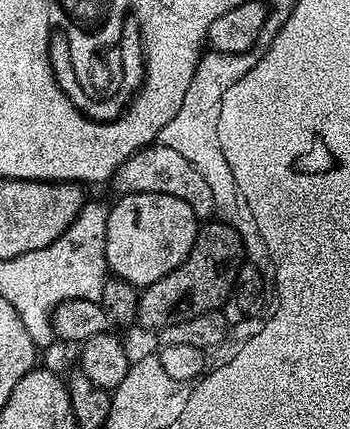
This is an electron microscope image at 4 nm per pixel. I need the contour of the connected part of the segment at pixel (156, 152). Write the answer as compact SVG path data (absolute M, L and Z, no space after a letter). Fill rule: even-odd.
M154 144L144 146L139 152L135 152L119 169L114 172L111 186L117 189L118 195L122 194L166 194L167 196L179 196L183 204L188 204L191 212L195 212L198 220L209 220L215 214L215 200L211 200L211 188L207 188L207 180L187 164L175 148Z

